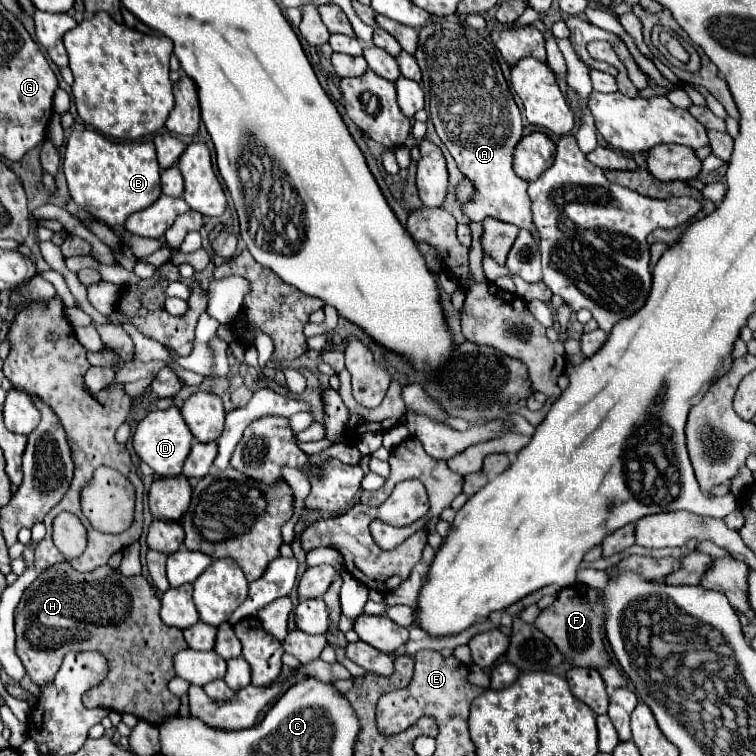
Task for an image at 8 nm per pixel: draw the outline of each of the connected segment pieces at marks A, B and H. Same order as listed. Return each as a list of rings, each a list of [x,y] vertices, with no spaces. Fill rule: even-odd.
[[[443,17],[419,29],[415,59],[423,73],[421,85],[429,95],[429,105],[431,105],[429,117],[435,125],[435,131],[449,149],[449,153],[453,155],[461,173],[475,183],[475,199],[473,203],[467,203],[463,207],[463,213],[477,223],[481,223],[485,217],[493,217],[497,221],[513,223],[537,235],[531,217],[531,199],[527,195],[527,181],[517,177],[517,173],[513,171],[513,149],[521,139],[521,129],[523,129],[521,113],[505,83],[505,77],[497,61],[495,45],[491,43],[491,39],[481,35],[477,29],[469,27],[465,21],[457,23]]]
[[[73,131],[65,145],[63,173],[75,203],[111,229],[121,229],[131,213],[149,207],[161,195],[159,163],[151,141],[115,143],[95,131]]]
[[[59,563],[51,569],[45,569],[39,575],[39,579],[25,589],[15,609],[17,655],[27,675],[41,687],[43,683],[53,681],[67,651],[99,651],[109,661],[109,675],[99,687],[93,687],[85,693],[83,697],[85,705],[87,707],[99,705],[119,713],[133,713],[139,719],[159,725],[163,723],[163,717],[167,719],[179,711],[179,699],[167,689],[167,683],[175,677],[173,655],[187,647],[183,639],[183,631],[177,627],[167,627],[161,621],[159,605],[161,603],[153,587],[141,575],[125,577],[107,565],[97,567],[89,573],[79,573],[69,563]]]

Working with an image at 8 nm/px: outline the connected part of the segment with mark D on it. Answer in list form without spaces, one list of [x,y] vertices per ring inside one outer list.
[[[169,407],[167,411],[151,411],[137,425],[131,443],[133,443],[133,449],[139,455],[139,459],[143,463],[147,463],[159,477],[175,477],[175,475],[181,475],[183,463],[185,463],[191,443],[193,443],[193,435],[189,431],[187,423],[183,421],[179,409]]]

